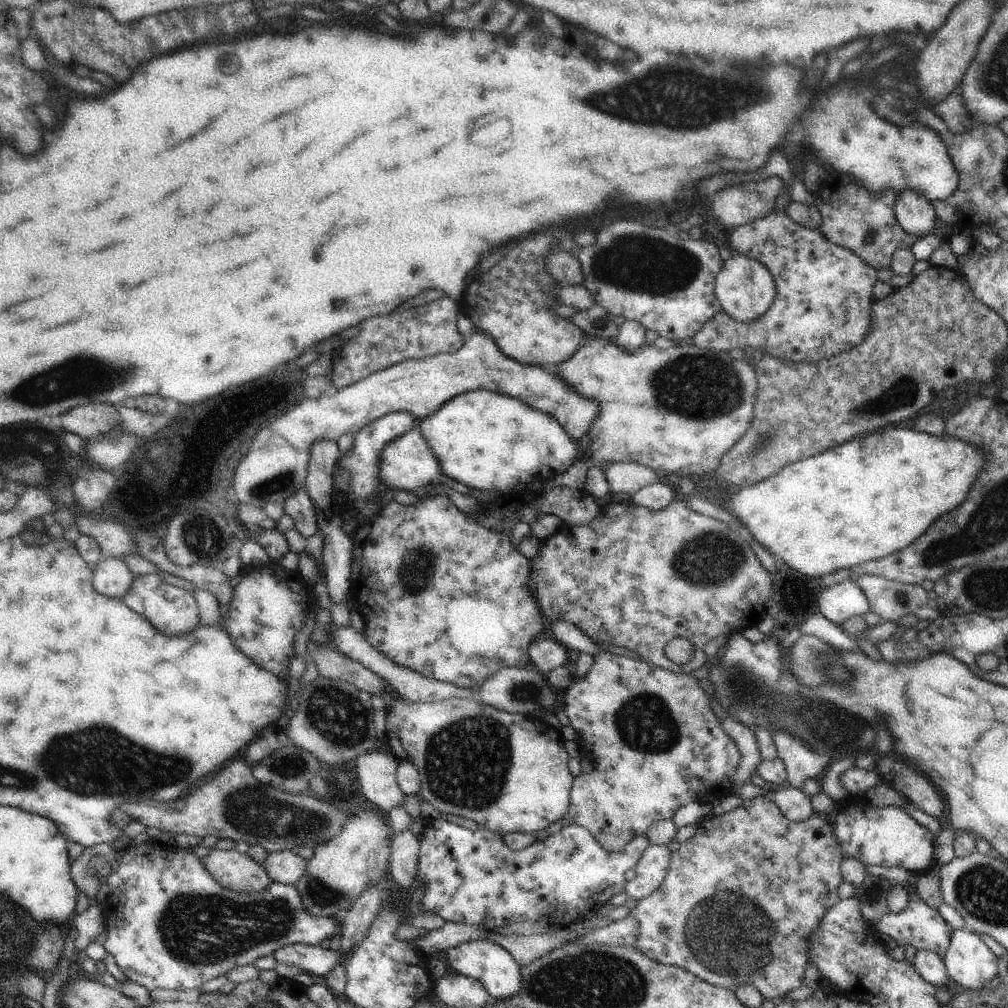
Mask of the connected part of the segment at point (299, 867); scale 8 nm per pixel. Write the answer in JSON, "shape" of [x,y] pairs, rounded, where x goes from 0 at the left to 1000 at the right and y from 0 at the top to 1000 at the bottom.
{"shape":[[[274,844],[266,847],[260,859],[271,875],[294,876],[304,863],[304,857],[305,852],[293,845]]]}

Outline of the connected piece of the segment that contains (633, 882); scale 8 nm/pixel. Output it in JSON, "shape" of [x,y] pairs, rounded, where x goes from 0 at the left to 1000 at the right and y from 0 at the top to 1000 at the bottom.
{"shape":[[[645,838],[624,868],[621,886],[634,894],[653,883],[665,863],[667,846],[663,838]]]}

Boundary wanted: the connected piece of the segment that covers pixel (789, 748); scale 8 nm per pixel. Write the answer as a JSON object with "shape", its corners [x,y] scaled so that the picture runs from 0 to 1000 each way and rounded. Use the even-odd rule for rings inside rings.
{"shape":[[[768,722],[765,728],[771,740],[771,748],[780,760],[780,780],[796,784],[798,776],[804,772],[813,773],[822,762],[825,755],[819,748],[810,748],[796,738],[794,731],[788,732],[782,726],[774,726]]]}

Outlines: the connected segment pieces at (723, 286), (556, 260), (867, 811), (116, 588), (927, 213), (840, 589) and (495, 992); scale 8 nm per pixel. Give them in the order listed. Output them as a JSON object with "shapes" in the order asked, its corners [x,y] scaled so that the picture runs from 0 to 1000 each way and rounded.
{"shapes":[[[[736,252],[718,258],[709,278],[709,291],[716,309],[735,320],[744,320],[758,313],[770,294],[768,275],[760,264]]],[[[554,246],[542,258],[542,268],[562,286],[579,282],[579,272],[577,272],[577,266],[575,266],[575,259],[558,246]]],[[[842,790],[829,797],[833,802],[828,803],[823,810],[823,819],[829,835],[835,841],[836,850],[851,853],[857,859],[887,859],[910,867],[931,859],[927,851],[929,829],[921,821],[913,819],[907,812],[903,812],[898,802],[865,800],[857,790]]],[[[102,554],[92,563],[93,585],[103,589],[105,593],[122,595],[131,581],[132,569],[120,554]]],[[[897,188],[890,194],[888,213],[895,228],[905,234],[911,234],[912,237],[922,233],[930,216],[926,200],[905,188]]],[[[844,575],[813,585],[811,599],[813,608],[832,621],[845,611],[856,611],[864,606],[859,589]]],[[[483,931],[458,935],[458,937],[444,941],[438,950],[447,963],[475,972],[488,990],[506,990],[510,986],[513,987],[518,980],[516,957],[499,938],[486,935]]]]}

